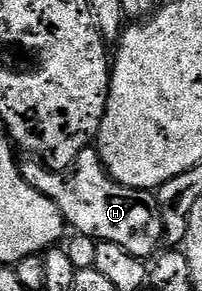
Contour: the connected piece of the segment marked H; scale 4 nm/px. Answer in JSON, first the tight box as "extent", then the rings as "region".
{"extent":[21,147,163,259],"region":[[[87,147],[67,169],[47,169],[37,157],[27,156],[21,162],[22,178],[40,191],[62,213],[67,226],[74,225],[75,234],[92,237],[95,242],[107,241],[132,251],[132,255],[150,259],[163,244],[163,220],[160,218],[158,198],[151,190],[124,187],[113,181],[102,165],[97,148]]]}

